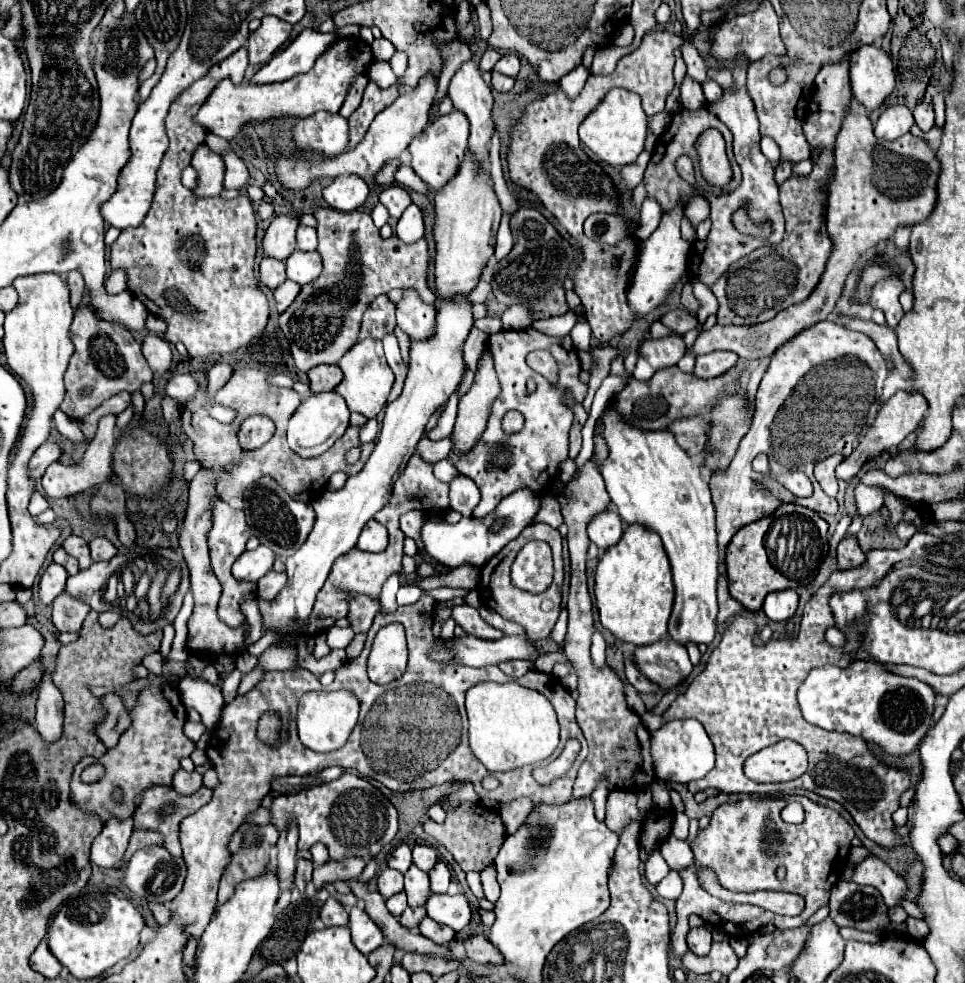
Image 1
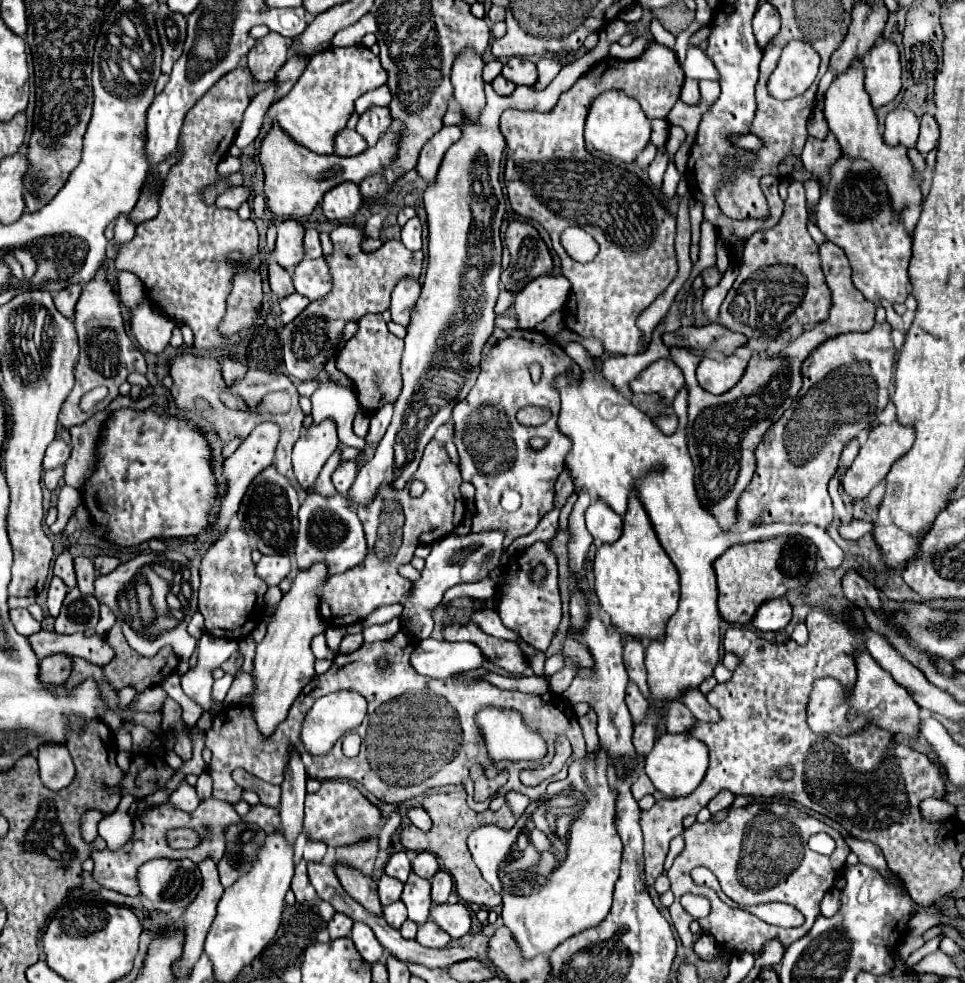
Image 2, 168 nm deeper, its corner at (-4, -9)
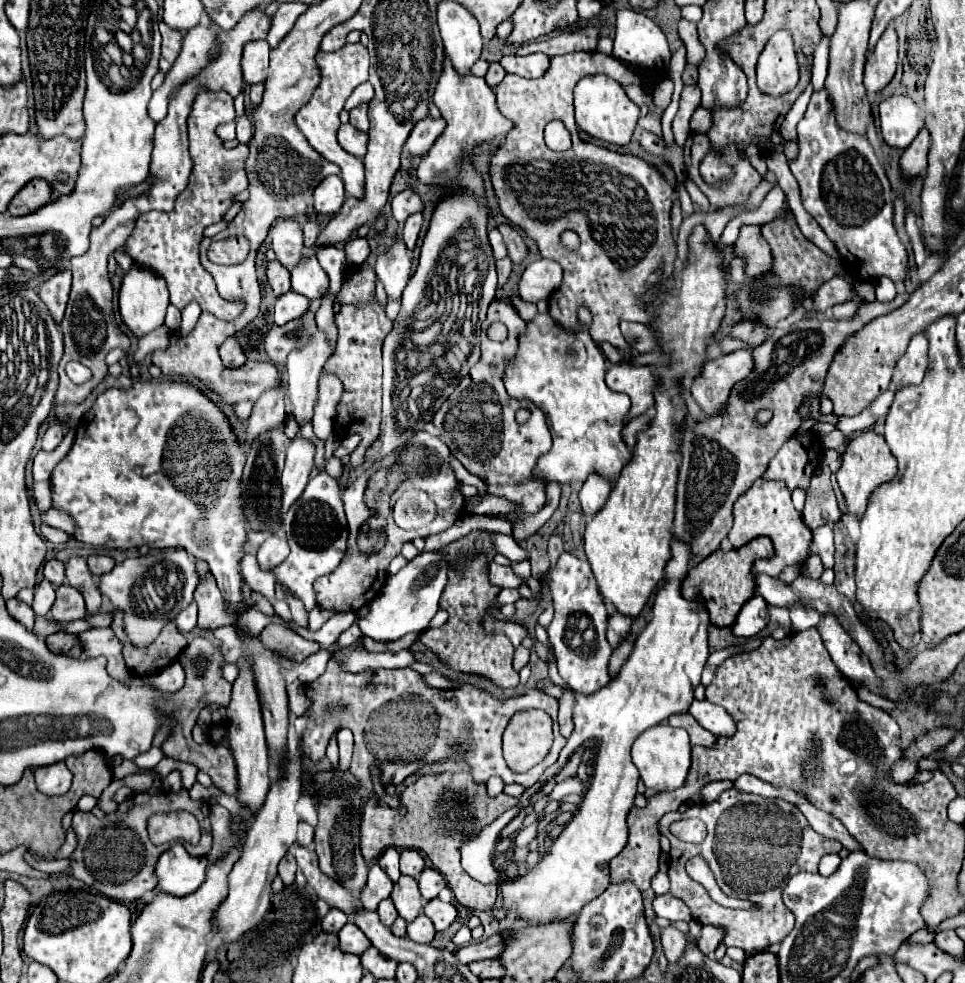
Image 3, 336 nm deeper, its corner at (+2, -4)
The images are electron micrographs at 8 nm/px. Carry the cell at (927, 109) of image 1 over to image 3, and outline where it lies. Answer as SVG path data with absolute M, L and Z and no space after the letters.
M923 128L919 132L919 136L911 142L911 146L905 148L905 152L899 160L899 168L901 168L903 178L913 180L915 176L919 176L927 168L927 150L929 150L929 132Z

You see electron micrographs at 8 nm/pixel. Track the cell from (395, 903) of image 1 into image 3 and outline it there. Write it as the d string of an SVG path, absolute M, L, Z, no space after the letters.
M387 898L387 900L383 900L383 902L379 904L377 914L379 914L379 918L381 918L381 922L383 922L385 926L391 926L391 924L395 922L395 918L397 918L397 910L395 910L391 898Z

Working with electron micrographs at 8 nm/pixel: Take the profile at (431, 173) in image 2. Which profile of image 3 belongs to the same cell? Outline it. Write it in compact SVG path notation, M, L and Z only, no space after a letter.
M423 118L415 124L415 128L411 130L405 148L413 154L413 156L423 156L427 154L427 150L433 146L433 142L437 140L437 136L445 130L445 120L443 118Z

